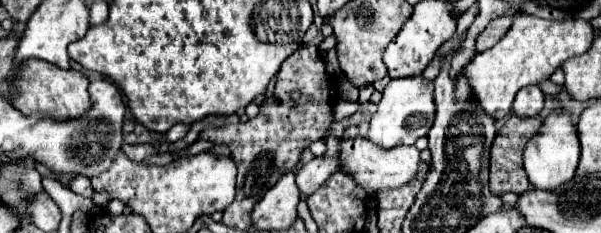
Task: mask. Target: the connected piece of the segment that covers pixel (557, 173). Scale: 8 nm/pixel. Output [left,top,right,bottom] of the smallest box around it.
[524,109,580,189]

